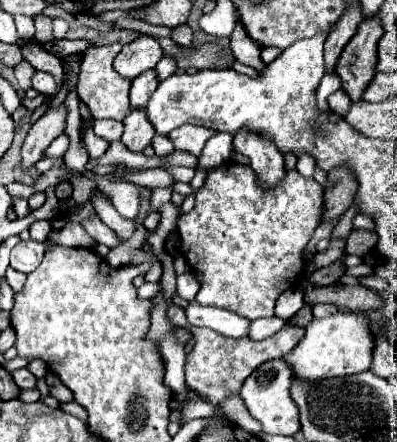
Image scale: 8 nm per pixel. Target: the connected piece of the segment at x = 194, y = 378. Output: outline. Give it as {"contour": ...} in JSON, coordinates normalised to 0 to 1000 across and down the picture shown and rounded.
{"contour":[[[418,674],[418,710],[423,719],[446,738],[479,742],[489,751],[489,787],[469,810],[469,869],[494,882],[499,891],[519,896],[524,910],[544,914],[554,923],[554,910],[574,896],[574,891],[594,891],[605,887],[610,864],[670,814],[690,814],[690,810],[715,810],[725,796],[736,796],[746,787],[746,778],[766,765],[766,742],[756,738],[730,738],[720,733],[705,751],[695,751],[690,760],[660,769],[660,774],[640,774],[630,765],[564,765],[559,756],[544,756],[539,747],[519,747],[519,742],[501,742],[484,738],[466,715],[463,701],[448,697],[433,674]]]}

